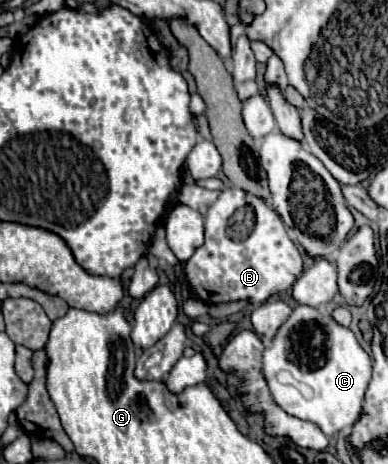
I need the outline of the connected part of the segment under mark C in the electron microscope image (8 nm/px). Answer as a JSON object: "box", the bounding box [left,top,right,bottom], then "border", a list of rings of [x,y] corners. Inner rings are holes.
{"box":[263,304,371,436],"border":[[[301,304],[293,308],[291,316],[283,322],[263,352],[263,376],[277,406],[295,418],[315,422],[327,436],[353,428],[361,414],[365,390],[371,380],[371,368],[371,356],[361,348],[349,328],[337,324],[331,314]],[[323,326],[327,326],[327,346],[323,344]],[[281,370],[289,370],[295,380],[307,384],[313,390],[313,398],[307,400],[297,388],[281,384],[277,380]]]}

